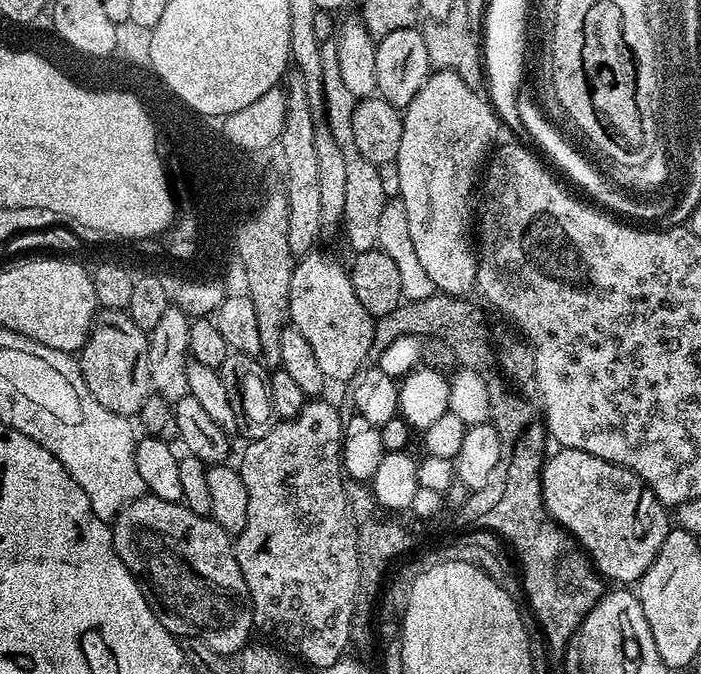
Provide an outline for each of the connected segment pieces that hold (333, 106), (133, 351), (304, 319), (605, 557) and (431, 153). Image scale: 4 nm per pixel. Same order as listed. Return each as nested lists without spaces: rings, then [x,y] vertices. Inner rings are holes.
[[[335,39],[321,43],[322,82],[324,83],[324,120],[332,132],[334,142],[338,142],[338,150],[342,150],[342,158],[346,158],[346,206],[342,230],[348,234],[348,244],[353,253],[368,252],[378,245],[378,217],[382,214],[386,203],[384,196],[384,180],[380,177],[381,169],[375,164],[366,162],[354,142],[352,119],[358,99],[342,82],[339,70],[338,44]]]
[[[104,310],[97,315],[95,327],[78,353],[80,373],[94,398],[119,416],[135,417],[142,402],[152,392],[148,365],[148,333],[134,323],[124,310]]]
[[[313,250],[299,257],[298,263],[293,267],[290,278],[290,306],[288,307],[288,319],[291,327],[302,333],[302,338],[310,342],[310,351],[318,361],[318,367],[322,370],[325,381],[348,380],[359,377],[362,369],[369,363],[368,355],[373,355],[372,343],[374,342],[374,317],[358,302],[354,294],[352,277],[349,269],[344,268],[336,260],[331,260],[324,252]]]
[[[560,448],[553,456],[551,453],[544,461],[540,481],[549,514],[568,531],[601,577],[609,581],[621,580],[624,586],[635,585],[654,562],[658,550],[662,550],[662,542],[670,531],[669,509],[661,504],[651,488],[629,468],[594,458],[594,454],[586,454],[577,448]]]
[[[433,71],[414,96],[414,102],[403,109],[402,146],[398,146],[394,165],[396,180],[400,183],[398,196],[406,206],[406,222],[410,222],[414,254],[418,254],[426,274],[430,274],[430,282],[434,282],[437,293],[456,297],[467,297],[468,291],[476,288],[477,245],[474,243],[472,191],[475,188],[477,191],[478,177],[494,148],[492,139],[502,125],[495,109],[480,94],[477,89],[466,86],[458,74]]]

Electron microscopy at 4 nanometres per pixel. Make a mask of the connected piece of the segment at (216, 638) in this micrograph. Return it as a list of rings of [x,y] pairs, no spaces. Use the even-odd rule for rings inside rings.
[[[145,494],[142,498],[138,498],[134,502],[130,502],[111,521],[112,541],[114,542],[114,550],[118,554],[118,558],[122,558],[125,566],[132,571],[132,575],[143,585],[144,596],[148,600],[150,610],[154,610],[154,614],[158,618],[158,622],[162,622],[162,626],[166,626],[166,630],[171,632],[177,638],[200,637],[202,642],[206,642],[216,652],[227,658],[235,657],[244,651],[245,645],[249,643],[248,635],[254,632],[252,622],[252,599],[248,597],[248,587],[242,578],[242,570],[236,561],[236,550],[233,541],[230,539],[230,533],[222,530],[222,526],[218,526],[211,518],[194,514],[194,510],[190,510],[183,502],[175,504],[174,502],[166,502],[162,498],[151,494]]]

